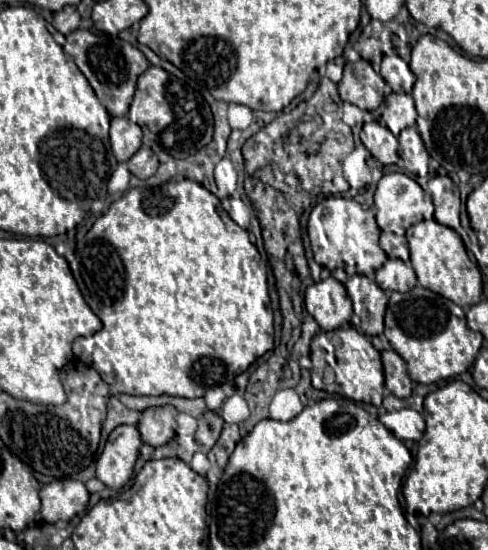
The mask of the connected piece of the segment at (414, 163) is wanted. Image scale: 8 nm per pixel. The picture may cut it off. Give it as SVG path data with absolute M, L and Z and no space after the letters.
M406 128L398 136L400 145L400 160L398 166L412 174L412 176L426 176L428 174L428 160L430 154L424 148L424 142L416 128Z

